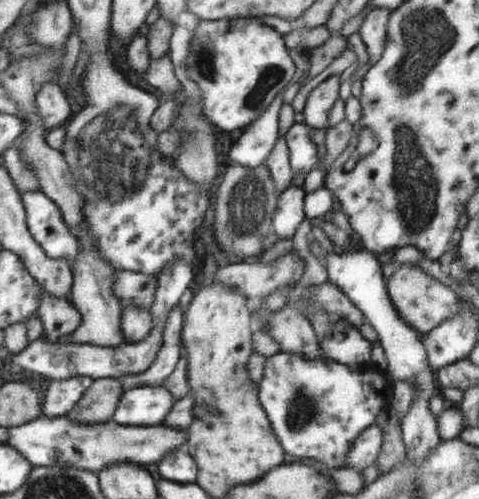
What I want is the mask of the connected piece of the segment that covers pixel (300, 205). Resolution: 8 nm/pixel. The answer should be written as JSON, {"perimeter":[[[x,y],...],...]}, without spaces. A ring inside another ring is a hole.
{"perimeter":[[[293,184],[285,192],[280,193],[272,224],[273,231],[279,238],[293,238],[299,224],[307,217],[305,212],[306,196],[307,193],[303,186]]]}

